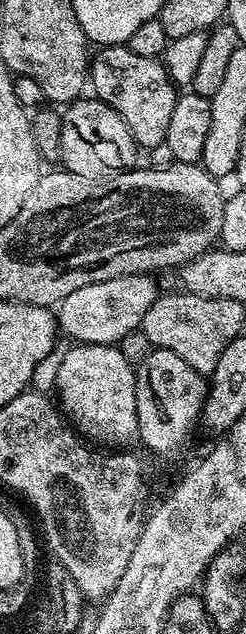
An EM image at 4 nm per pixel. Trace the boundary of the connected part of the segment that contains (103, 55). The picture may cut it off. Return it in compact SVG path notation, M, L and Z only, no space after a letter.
M128 44L106 45L92 54L88 80L92 96L119 113L142 150L164 145L171 111L179 96L178 86L167 75L164 60L135 55Z

